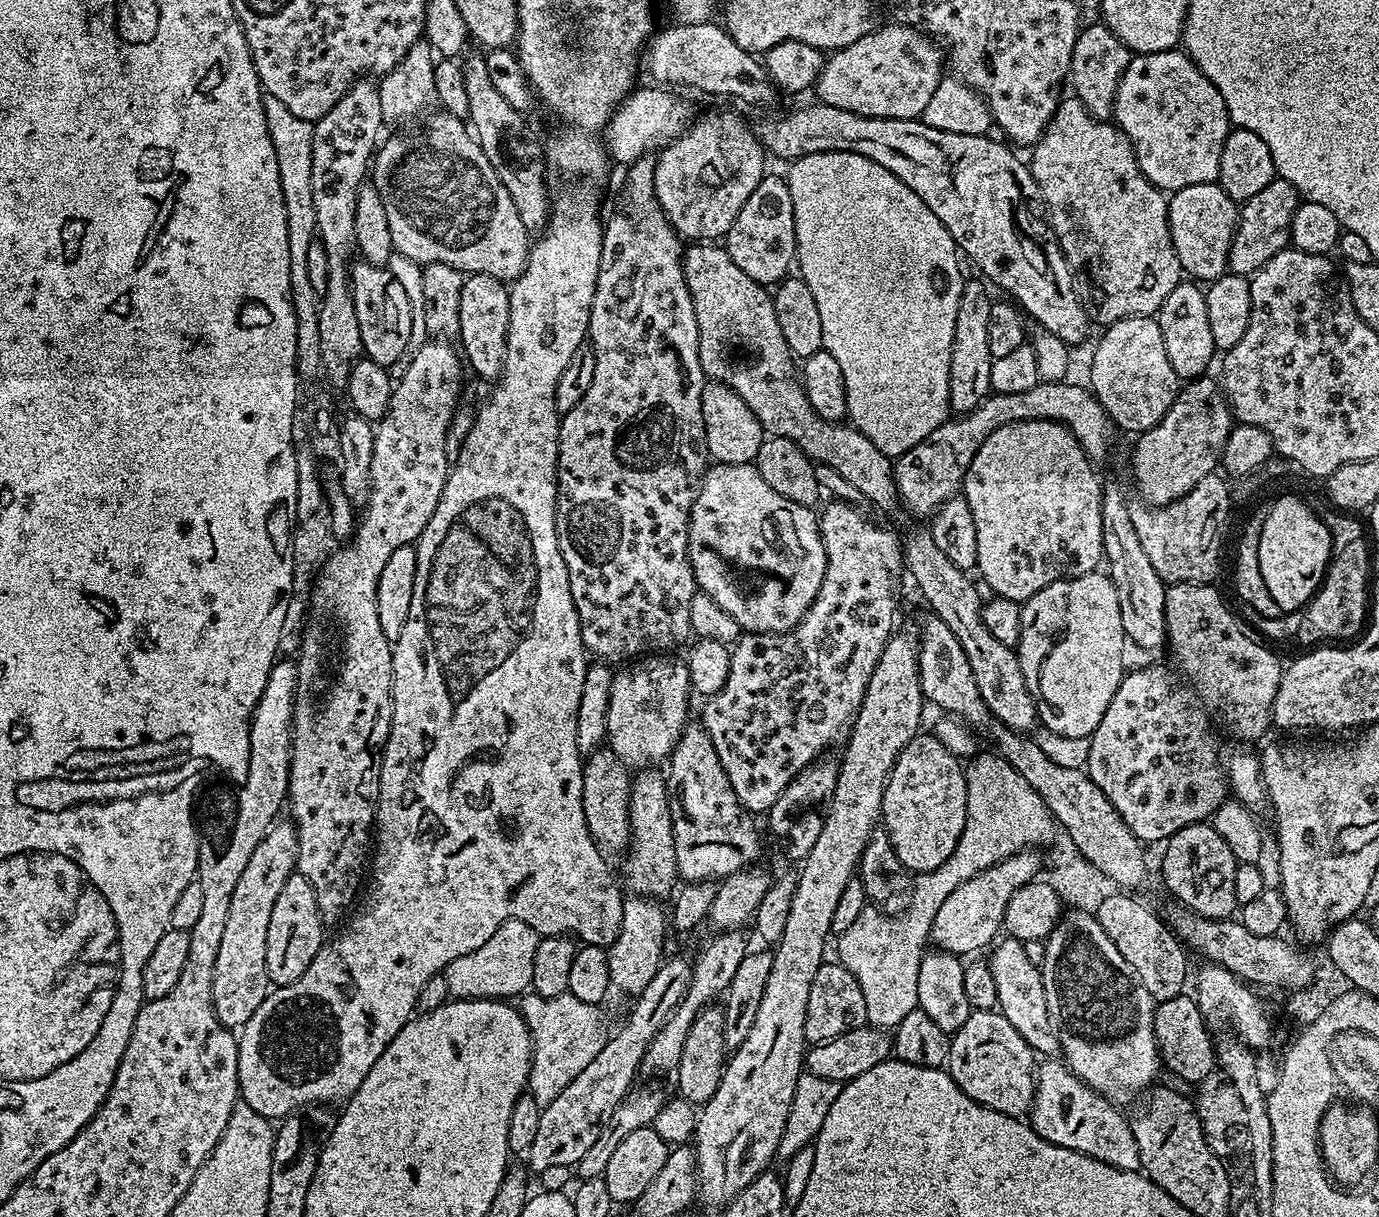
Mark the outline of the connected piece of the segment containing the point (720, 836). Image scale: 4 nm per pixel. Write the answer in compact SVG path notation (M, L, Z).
M689 722L685 724L678 742L672 748L672 755L666 761L666 783L668 785L668 805L672 815L674 830L674 858L677 873L688 882L716 882L721 878L745 871L755 865L760 856L760 836L756 833L753 813L742 806L738 794L734 794L734 786L730 786L730 778L726 778L726 770L722 770L722 762L718 762L718 752L710 742L710 734L706 734L703 723Z

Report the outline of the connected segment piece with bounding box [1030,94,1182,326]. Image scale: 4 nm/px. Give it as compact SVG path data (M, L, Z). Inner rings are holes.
M1068 94L1061 99L1056 112L1052 116L1052 120L1048 127L1040 133L1040 139L1036 141L1031 149L1032 160L1030 159L1030 167L1034 182L1038 182L1038 190L1042 197L1043 203L1048 203L1047 215L1050 217L1052 232L1058 238L1060 247L1064 250L1064 255L1069 261L1077 262L1080 260L1080 268L1078 264L1078 272L1088 279L1088 284L1092 287L1092 297L1087 297L1086 307L1090 313L1091 319L1100 323L1100 326L1107 326L1118 322L1122 318L1130 318L1131 316L1155 316L1160 311L1162 302L1166 302L1166 294L1170 294L1170 290L1174 290L1174 286L1178 286L1182 282L1182 269L1178 262L1178 254L1172 245L1170 238L1170 226L1168 225L1168 196L1161 189L1156 188L1146 178L1146 174L1142 174L1142 170L1136 161L1136 155L1132 149L1132 144L1126 138L1126 134L1122 129L1116 127L1115 123L1107 120L1098 120L1091 116L1086 110L1086 106L1082 106L1082 102L1074 94Z

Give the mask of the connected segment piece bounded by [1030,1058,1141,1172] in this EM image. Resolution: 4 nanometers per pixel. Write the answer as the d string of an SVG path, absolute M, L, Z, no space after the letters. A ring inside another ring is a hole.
M1048 1058L1039 1065L1036 1073L1036 1093L1032 1099L1030 1109L1030 1123L1039 1136L1054 1146L1062 1146L1066 1150L1074 1150L1094 1158L1098 1162L1106 1162L1118 1170L1127 1172L1140 1172L1140 1159L1138 1158L1138 1142L1134 1142L1134 1130L1129 1117L1123 1116L1121 1109L1111 1100L1105 1099L1095 1092L1089 1084L1083 1084L1073 1074L1067 1064L1056 1058Z

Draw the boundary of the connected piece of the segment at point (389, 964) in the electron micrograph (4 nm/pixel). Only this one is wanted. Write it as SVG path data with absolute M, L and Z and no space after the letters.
M572 184L569 188L562 189L557 196L555 193L554 199L551 201L551 211L548 214L547 224L544 225L539 235L531 241L528 250L528 261L522 270L522 274L518 279L511 281L508 290L510 322L506 334L504 370L501 372L499 380L491 385L492 393L489 394L488 401L484 405L482 403L479 405L470 434L466 434L462 454L458 454L458 462L448 469L446 486L442 486L442 496L438 498L438 506L434 506L434 514L430 514L430 522L426 522L426 530L422 530L420 539L414 545L416 557L418 558L418 568L414 570L414 598L410 598L410 618L406 618L406 626L400 637L395 640L392 650L392 725L388 731L388 741L384 744L384 755L380 757L380 797L376 803L376 819L374 821L374 855L370 860L370 879L367 881L362 903L351 913L351 916L353 916L352 921L348 924L348 929L341 936L334 937L333 940L331 937L321 946L314 962L310 962L310 966L306 966L306 974L302 974L302 978L298 978L293 984L282 984L275 990L269 991L268 997L262 1002L262 1006L258 1006L258 1010L254 1010L254 1014L238 1032L238 1043L240 1045L240 1053L238 1054L239 1099L248 1104L250 1110L258 1110L258 1114L263 1116L283 1118L293 1115L305 1106L332 1106L335 1100L340 1100L339 1102L347 1101L348 1097L356 1093L358 1086L362 1086L362 1078L366 1078L366 1074L370 1074L370 1066L374 1066L374 1062L378 1062L378 1058L382 1058L382 1050L386 1050L386 1046L390 1046L394 1034L398 1034L398 1030L402 1030L406 1027L408 1021L413 1019L414 1013L417 1011L418 994L422 994L422 986L426 986L426 982L430 982L430 978L441 975L444 969L448 967L448 964L454 962L454 958L462 958L462 954L470 954L470 950L478 950L478 946L490 942L490 938L494 938L494 930L498 930L498 926L502 926L507 920L526 922L526 926L530 926L541 938L571 934L581 945L609 946L618 938L620 928L623 926L625 893L622 891L617 877L616 880L612 877L612 872L608 869L607 862L604 861L607 860L605 853L601 852L600 847L588 835L586 814L582 810L584 760L582 759L582 753L578 750L576 727L578 726L578 702L582 702L586 649L582 642L580 619L576 613L574 598L570 594L570 578L566 570L566 562L562 558L562 550L558 546L558 534L556 533L556 463L558 462L558 450L560 449L560 421L562 419L561 413L556 411L556 387L558 386L558 378L562 378L562 370L566 370L566 362L570 362L570 357L574 355L576 347L585 343L588 334L590 306L598 282L598 262L602 254L603 237L604 224L602 223L602 216L600 220L600 196L596 193L595 186L592 184Z

